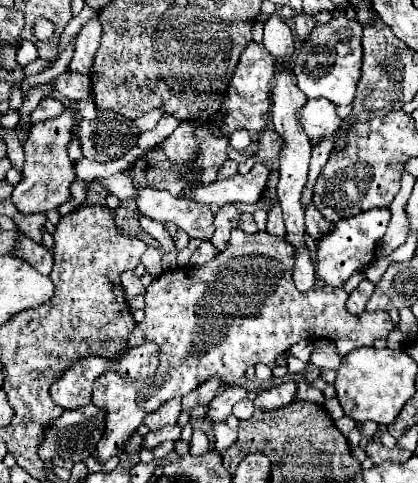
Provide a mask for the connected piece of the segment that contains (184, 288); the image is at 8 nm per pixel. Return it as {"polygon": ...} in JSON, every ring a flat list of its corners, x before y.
{"polygon":[[240,227,232,231,228,247,218,253,212,261,202,267,178,267,172,271,164,271,154,283,146,289,146,317,136,325,132,335,128,337,128,345,136,347,146,341,154,341,160,345,160,367,156,375,148,377,142,383,124,381,118,373,104,373,92,391,92,403,106,411,106,429,96,445,92,457,96,461,108,461,110,457,118,457,124,453,124,447,130,435,142,425,142,419,148,413,154,413,160,405,164,405,172,397,184,397,204,381,218,377,224,385,236,385,248,367,264,363,268,367,276,367,276,357,286,353,298,341,315,341,326,337,332,339,338,347,340,357,346,357,350,351,360,347,374,345,376,339,386,339,392,331,392,321,386,311,366,311,362,315,352,315,346,309,348,293,338,287,314,287,312,291,300,293,292,279,290,267,294,267,294,251,292,245,268,233,246,233]]}

